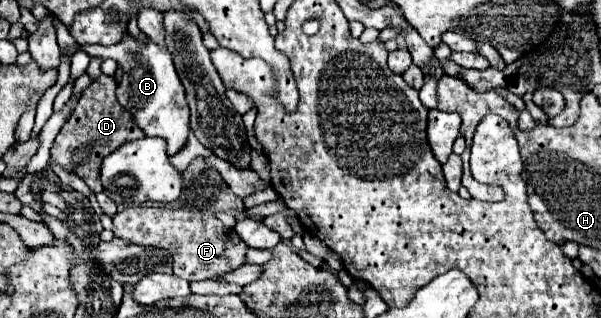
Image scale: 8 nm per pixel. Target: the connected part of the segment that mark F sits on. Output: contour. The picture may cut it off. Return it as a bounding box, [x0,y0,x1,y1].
[113,206,247,282]

